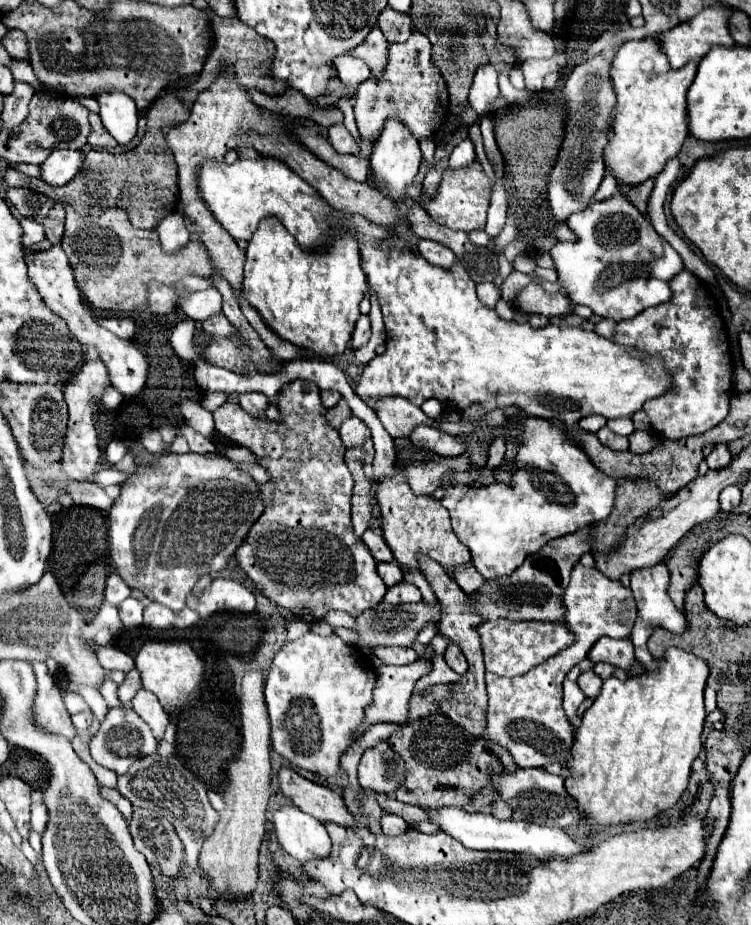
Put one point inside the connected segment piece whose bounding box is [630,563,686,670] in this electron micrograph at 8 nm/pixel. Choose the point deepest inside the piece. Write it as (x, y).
(650, 585)

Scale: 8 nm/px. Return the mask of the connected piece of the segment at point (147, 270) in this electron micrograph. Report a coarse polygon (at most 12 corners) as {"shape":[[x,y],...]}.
{"shape":[[120,208],[66,210],[88,304],[142,312],[150,282],[210,276],[202,244],[166,254]]}

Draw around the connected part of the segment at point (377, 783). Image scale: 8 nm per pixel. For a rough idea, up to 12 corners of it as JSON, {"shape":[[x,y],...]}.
{"shape":[[378,742],[362,754],[358,782],[376,794],[394,794],[406,764]]}

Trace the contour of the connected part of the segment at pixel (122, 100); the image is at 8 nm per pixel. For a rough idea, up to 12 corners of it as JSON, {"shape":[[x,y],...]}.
{"shape":[[124,92],[96,96],[104,128],[118,144],[136,136],[138,110]]}

